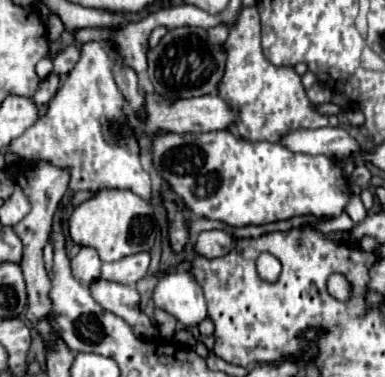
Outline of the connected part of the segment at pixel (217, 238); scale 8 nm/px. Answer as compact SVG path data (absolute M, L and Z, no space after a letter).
M224 230L200 232L194 244L194 252L204 258L220 258L232 250L232 238Z

